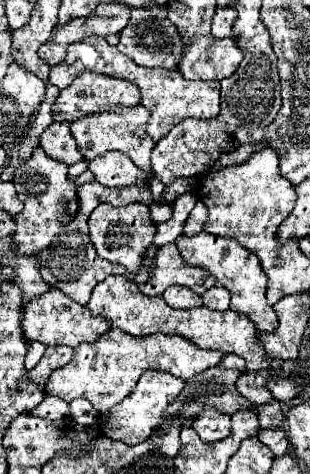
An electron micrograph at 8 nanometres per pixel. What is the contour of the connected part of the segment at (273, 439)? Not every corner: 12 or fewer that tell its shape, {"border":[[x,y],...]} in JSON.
{"border":[[283,427],[261,429],[257,437],[275,453],[289,449]]}

